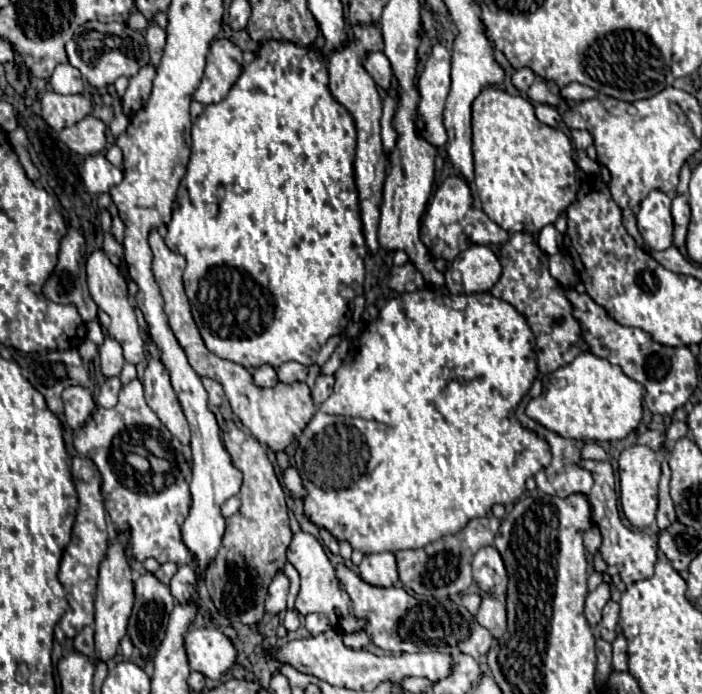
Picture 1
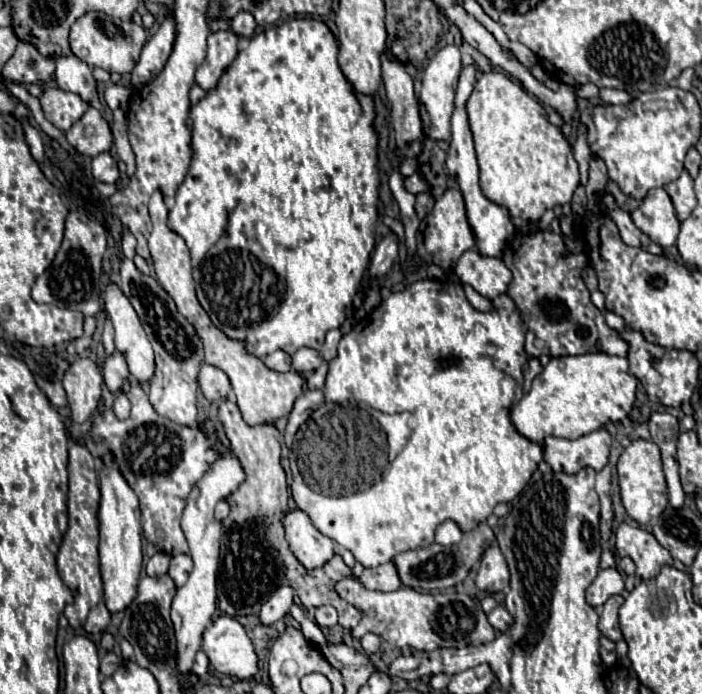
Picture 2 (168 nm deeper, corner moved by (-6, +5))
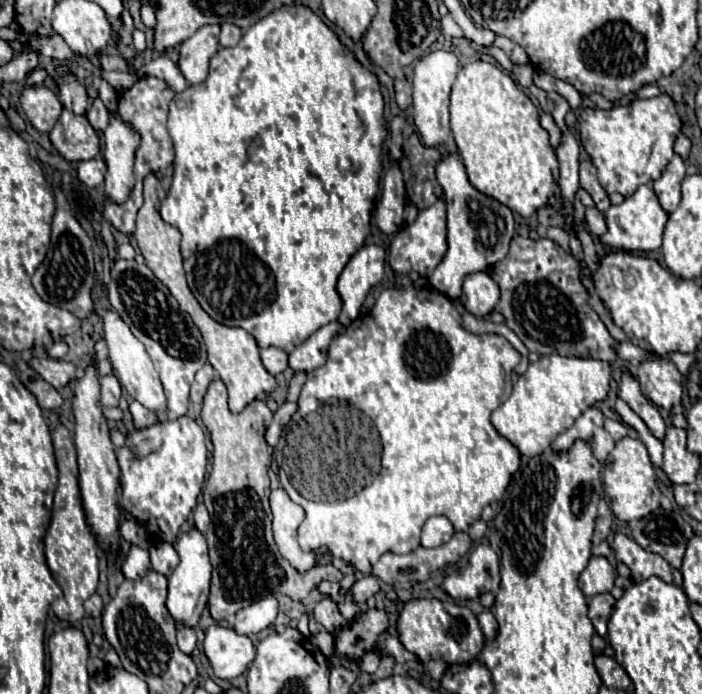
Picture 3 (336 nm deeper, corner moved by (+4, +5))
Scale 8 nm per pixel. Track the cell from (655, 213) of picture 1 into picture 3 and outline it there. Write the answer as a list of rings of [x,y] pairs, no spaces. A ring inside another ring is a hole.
[[[640,185],[636,193],[628,199],[624,199],[620,205],[612,205],[606,213],[606,225],[608,233],[602,239],[612,249],[624,249],[624,251],[656,251],[662,247],[662,233],[668,221],[668,213],[658,203],[656,193],[648,185]]]

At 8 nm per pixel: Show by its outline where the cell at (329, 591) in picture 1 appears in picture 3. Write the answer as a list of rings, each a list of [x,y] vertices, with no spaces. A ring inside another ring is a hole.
[[[274,489],[270,495],[272,507],[272,531],[274,541],[280,553],[294,565],[294,567],[316,567],[316,565],[330,565],[332,555],[326,547],[318,551],[302,551],[296,541],[296,529],[304,519],[304,509],[294,503],[282,489]]]

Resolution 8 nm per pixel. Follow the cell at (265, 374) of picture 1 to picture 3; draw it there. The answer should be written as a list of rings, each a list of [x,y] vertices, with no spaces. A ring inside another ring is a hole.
[[[276,347],[262,349],[262,351],[260,351],[260,357],[262,357],[264,367],[266,367],[272,375],[278,375],[278,373],[282,373],[284,369],[288,369],[288,355],[286,355],[282,349],[276,349]]]

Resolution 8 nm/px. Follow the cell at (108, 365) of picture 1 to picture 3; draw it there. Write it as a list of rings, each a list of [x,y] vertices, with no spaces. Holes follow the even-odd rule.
[[[114,373],[100,377],[100,401],[104,407],[118,407],[120,393],[122,393],[122,389],[120,389],[120,383]]]

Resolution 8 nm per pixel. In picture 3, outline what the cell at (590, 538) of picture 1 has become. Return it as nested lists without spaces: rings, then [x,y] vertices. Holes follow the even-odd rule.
[[[600,499],[598,503],[598,519],[596,519],[596,529],[594,529],[594,545],[598,545],[600,541],[604,541],[610,533],[612,527],[612,511],[608,507],[608,503],[604,499]]]

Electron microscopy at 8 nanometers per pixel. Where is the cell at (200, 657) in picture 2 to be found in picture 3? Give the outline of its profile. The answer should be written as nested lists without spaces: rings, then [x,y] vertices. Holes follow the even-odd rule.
[[[178,629],[176,637],[178,637],[180,651],[186,653],[186,655],[192,655],[192,651],[196,649],[196,633],[194,633],[194,629]]]

